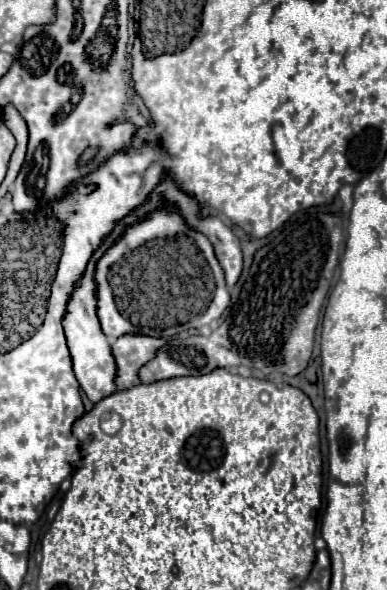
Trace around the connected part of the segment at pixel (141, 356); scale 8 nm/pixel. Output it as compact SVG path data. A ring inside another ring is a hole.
M123 335L113 343L115 361L119 365L117 385L131 389L139 385L139 369L153 359L156 352L167 343L166 337L154 338L145 335Z

